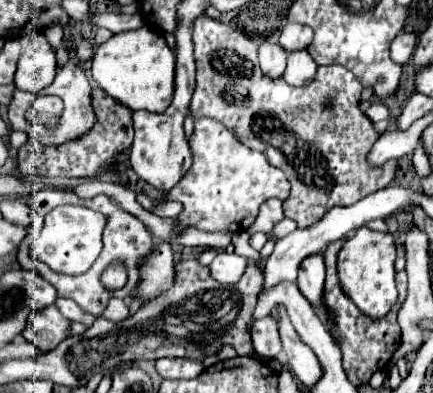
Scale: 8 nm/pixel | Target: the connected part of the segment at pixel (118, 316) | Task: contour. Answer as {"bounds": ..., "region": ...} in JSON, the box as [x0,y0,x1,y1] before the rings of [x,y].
{"bounds":[104,299,132,323],"region":[[[110,299],[108,307],[104,309],[104,319],[112,321],[112,323],[122,323],[124,319],[128,319],[132,315],[130,311],[130,303],[122,301],[122,299]]]}

